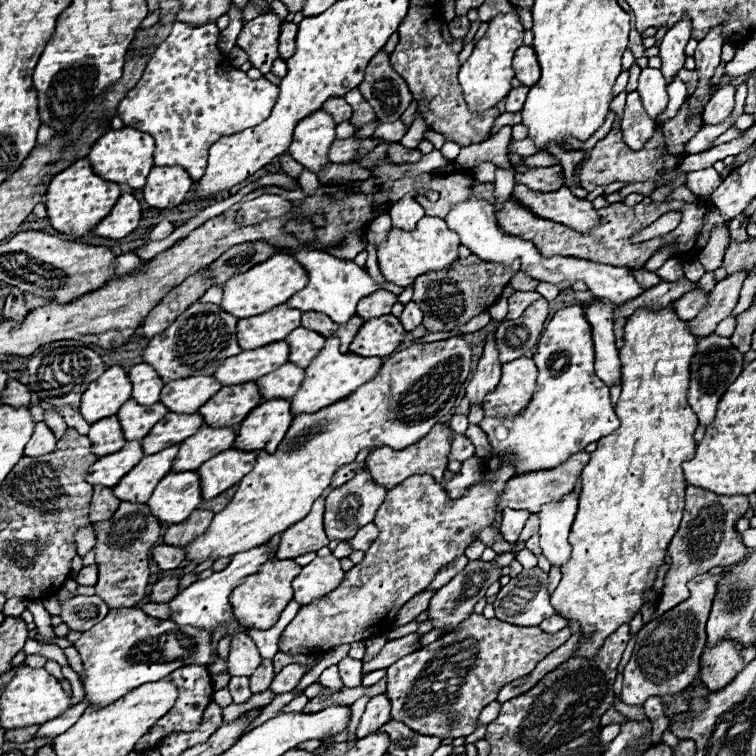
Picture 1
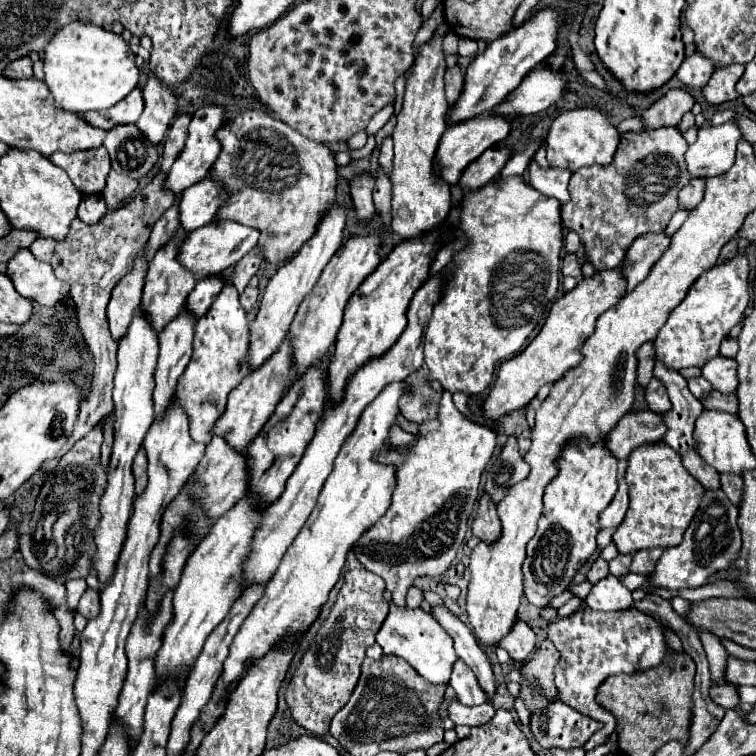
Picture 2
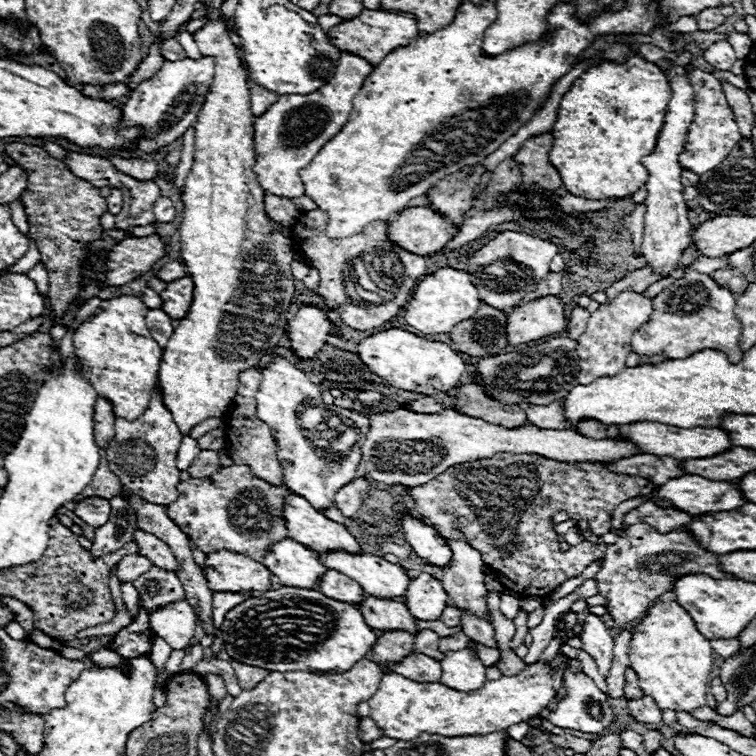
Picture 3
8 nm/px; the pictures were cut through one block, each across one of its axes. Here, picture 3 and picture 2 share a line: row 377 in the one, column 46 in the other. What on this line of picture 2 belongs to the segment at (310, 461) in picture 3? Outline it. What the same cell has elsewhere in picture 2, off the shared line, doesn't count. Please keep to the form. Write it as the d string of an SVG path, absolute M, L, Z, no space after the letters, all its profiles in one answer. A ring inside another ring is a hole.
M28 248L14 254L14 258L8 262L6 274L20 296L40 302L42 306L54 306L56 302L68 298L68 284L60 282L54 276L52 266L40 262Z

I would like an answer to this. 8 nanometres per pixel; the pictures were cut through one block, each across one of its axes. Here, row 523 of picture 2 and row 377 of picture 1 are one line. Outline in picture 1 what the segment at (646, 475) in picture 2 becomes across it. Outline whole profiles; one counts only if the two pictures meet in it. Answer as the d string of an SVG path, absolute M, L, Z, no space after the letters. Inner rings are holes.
M672 304L660 310L640 308L624 326L624 346L620 350L622 396L614 408L620 428L598 440L598 448L590 454L590 462L582 470L582 492L570 532L572 556L570 562L562 566L562 580L550 596L558 614L574 620L584 634L576 656L592 658L608 634L612 634L616 626L630 622L640 610L644 604L642 592L654 586L656 568L664 564L666 546L680 526L686 490L682 462L690 460L696 452L694 430L698 428L698 418L688 404L688 386L690 360L696 354L698 340L700 338L690 332L688 322L676 316Z

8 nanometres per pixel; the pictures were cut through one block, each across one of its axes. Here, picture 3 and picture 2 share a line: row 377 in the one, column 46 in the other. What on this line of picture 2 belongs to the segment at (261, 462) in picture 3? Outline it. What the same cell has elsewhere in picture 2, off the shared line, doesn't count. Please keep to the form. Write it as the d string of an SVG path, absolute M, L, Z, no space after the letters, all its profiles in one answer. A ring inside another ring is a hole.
M180 114L176 116L174 124L168 130L166 142L164 142L164 152L162 152L162 164L160 172L154 176L154 180L140 190L130 202L126 202L120 210L108 212L100 218L100 222L88 226L82 220L74 220L70 224L70 232L62 242L56 240L46 240L46 238L36 238L30 246L32 254L48 262L54 268L54 274L58 280L66 282L70 286L70 294L74 300L74 306L78 310L78 326L80 332L84 334L84 340L94 354L94 378L92 378L92 388L90 394L84 402L84 408L80 408L80 422L76 426L76 432L72 432L72 444L86 436L104 416L112 414L114 402L112 402L112 388L114 388L114 372L116 372L116 350L118 342L112 338L108 330L108 318L106 318L106 306L110 300L110 292L116 286L116 282L132 270L136 254L146 246L148 236L152 232L152 226L156 220L170 208L174 202L174 192L166 190L164 182L170 172L170 166L174 160L180 156L184 142L188 138L188 124L192 116L190 114Z

